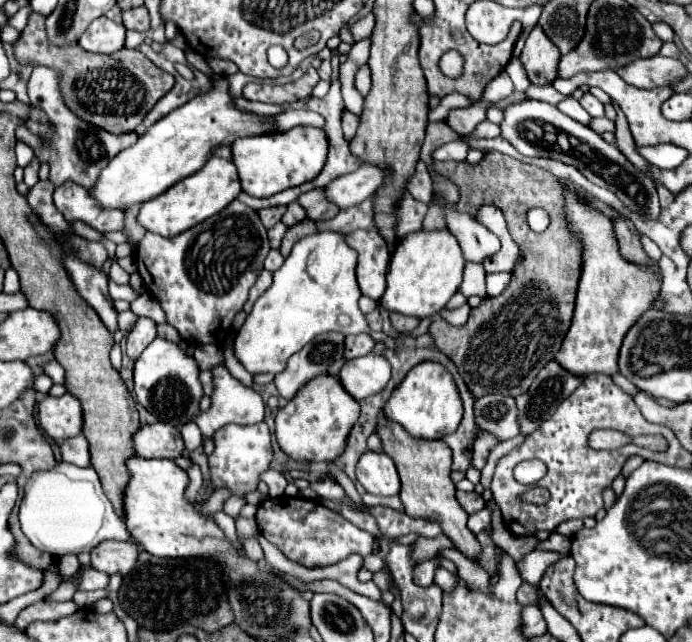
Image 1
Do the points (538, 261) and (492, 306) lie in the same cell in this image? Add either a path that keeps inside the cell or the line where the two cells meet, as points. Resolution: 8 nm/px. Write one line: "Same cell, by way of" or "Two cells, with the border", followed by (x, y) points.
Same cell, by way of (528, 271)

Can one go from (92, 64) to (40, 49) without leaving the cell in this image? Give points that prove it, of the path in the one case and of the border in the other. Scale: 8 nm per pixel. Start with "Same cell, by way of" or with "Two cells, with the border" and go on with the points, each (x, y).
Same cell, by way of (66, 57)

